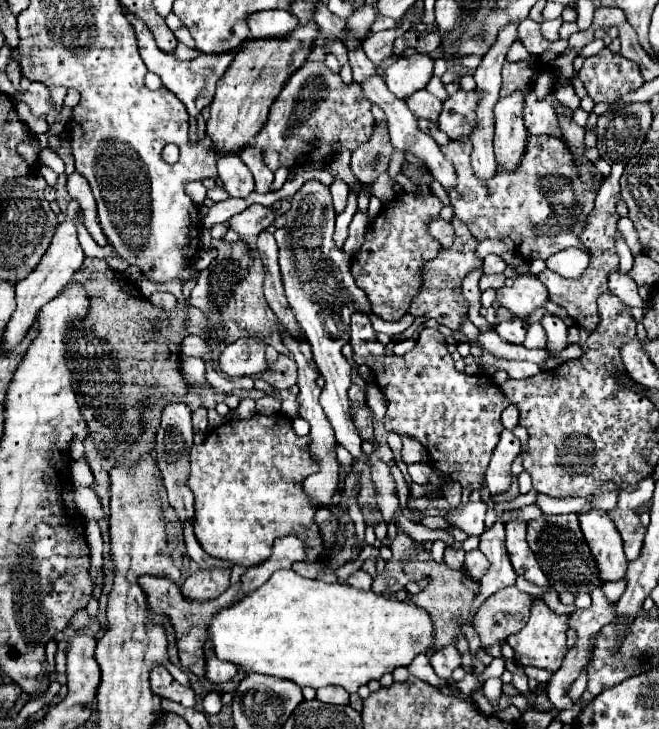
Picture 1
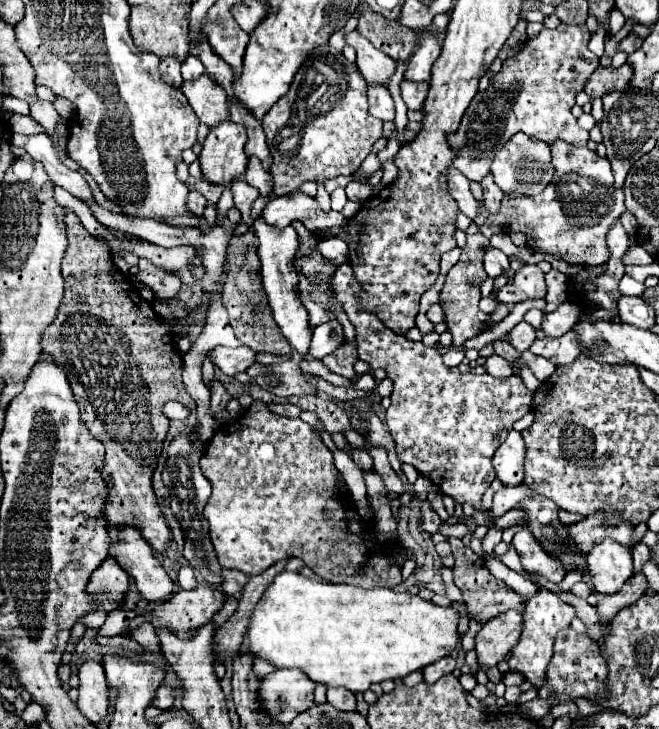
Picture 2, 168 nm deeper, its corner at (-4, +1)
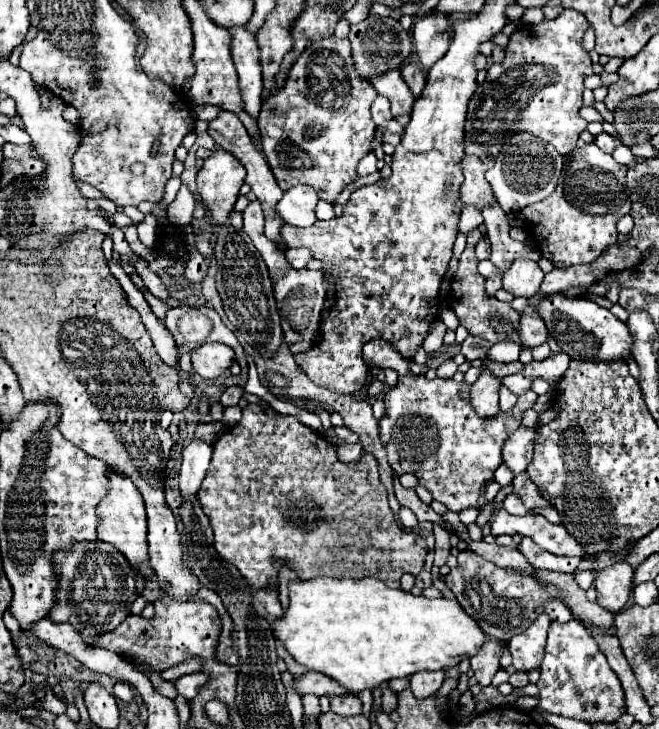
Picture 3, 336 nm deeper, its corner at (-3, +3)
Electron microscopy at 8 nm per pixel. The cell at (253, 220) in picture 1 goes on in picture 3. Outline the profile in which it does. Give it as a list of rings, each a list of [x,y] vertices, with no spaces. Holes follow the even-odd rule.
[[[294,186],[284,192],[284,198],[278,202],[278,214],[286,224],[308,228],[316,222],[314,208],[318,204],[318,194],[310,186]]]

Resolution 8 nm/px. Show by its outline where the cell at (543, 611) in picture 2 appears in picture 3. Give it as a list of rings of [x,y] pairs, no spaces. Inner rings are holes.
[[[542,614],[528,630],[524,630],[522,634],[514,636],[508,642],[508,648],[512,652],[512,666],[516,670],[528,672],[532,668],[540,668],[548,626],[550,626],[550,618],[548,618],[548,614]]]

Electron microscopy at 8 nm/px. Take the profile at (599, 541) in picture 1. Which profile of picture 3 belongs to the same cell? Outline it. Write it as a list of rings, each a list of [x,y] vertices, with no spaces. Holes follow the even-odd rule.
[[[618,560],[614,566],[596,574],[596,600],[610,614],[618,614],[630,602],[630,594],[634,588],[634,570],[624,560]]]

